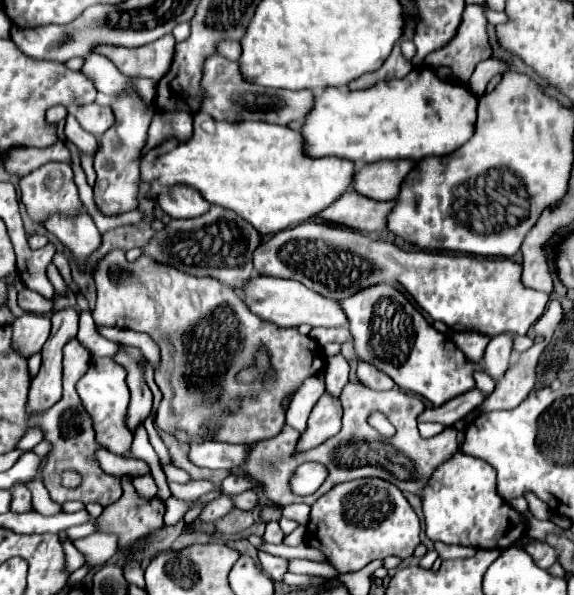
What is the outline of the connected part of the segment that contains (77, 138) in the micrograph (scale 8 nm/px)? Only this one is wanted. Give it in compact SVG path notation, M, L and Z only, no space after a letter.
M68 115L66 119L66 137L82 151L88 155L94 155L96 152L96 137L90 135L88 131L84 131L78 121L74 119L74 115Z

